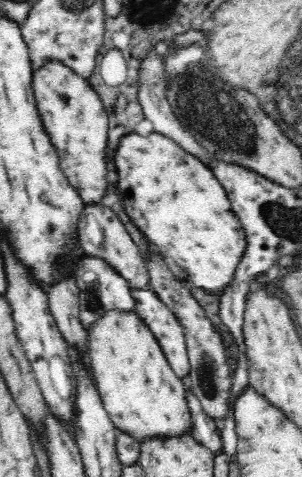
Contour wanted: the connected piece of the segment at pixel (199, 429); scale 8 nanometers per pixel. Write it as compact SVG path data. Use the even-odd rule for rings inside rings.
M186 391L186 400L188 401L190 416L192 417L190 431L193 437L200 444L209 448L214 456L223 452L222 433L218 432L215 420L204 412L200 399L197 398L193 391Z

